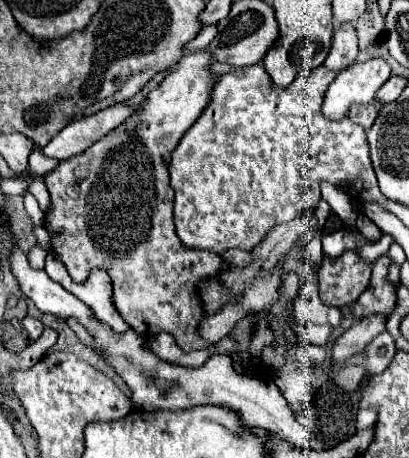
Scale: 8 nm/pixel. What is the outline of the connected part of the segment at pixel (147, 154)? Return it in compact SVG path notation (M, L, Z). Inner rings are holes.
M209 49L183 55L161 85L149 93L141 113L129 117L89 149L63 161L55 171L43 177L51 195L51 209L45 215L45 227L53 233L53 253L65 263L71 279L81 283L87 279L91 269L105 269L113 279L113 303L129 327L143 337L167 331L175 337L183 351L209 347L209 343L197 333L197 325L205 317L201 301L197 299L197 285L199 281L219 273L219 269L223 269L223 261L215 253L187 249L181 245L173 225L173 189L169 185L167 167L171 151L183 133L199 119L207 101L211 101L211 89L217 77L211 71L213 63L215 59Z

